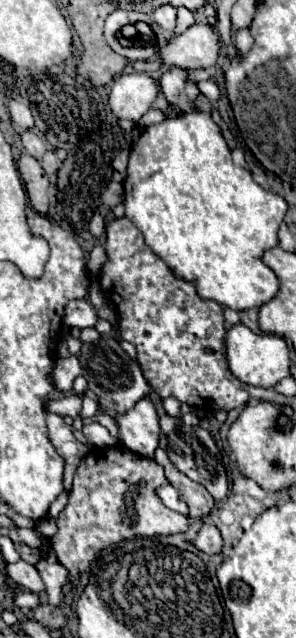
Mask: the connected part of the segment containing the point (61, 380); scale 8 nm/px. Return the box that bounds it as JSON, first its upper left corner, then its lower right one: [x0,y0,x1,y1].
[54,356,82,390]

